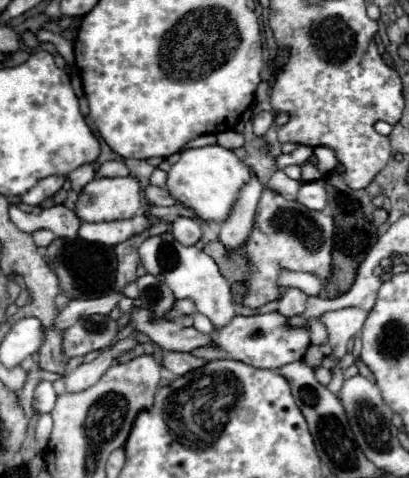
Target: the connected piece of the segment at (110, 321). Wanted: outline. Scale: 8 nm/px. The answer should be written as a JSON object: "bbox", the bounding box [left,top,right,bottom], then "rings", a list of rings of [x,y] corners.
{"bbox":[63,314,119,358],"rings":[[[93,314],[79,318],[75,326],[63,332],[63,346],[69,358],[85,356],[87,352],[101,350],[109,346],[119,334],[119,324],[111,316]]]}

